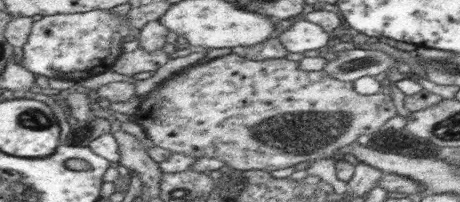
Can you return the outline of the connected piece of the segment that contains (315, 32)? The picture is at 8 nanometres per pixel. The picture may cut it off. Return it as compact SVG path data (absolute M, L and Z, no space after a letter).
M303 18L281 31L278 39L289 53L325 49L330 45L328 31Z

